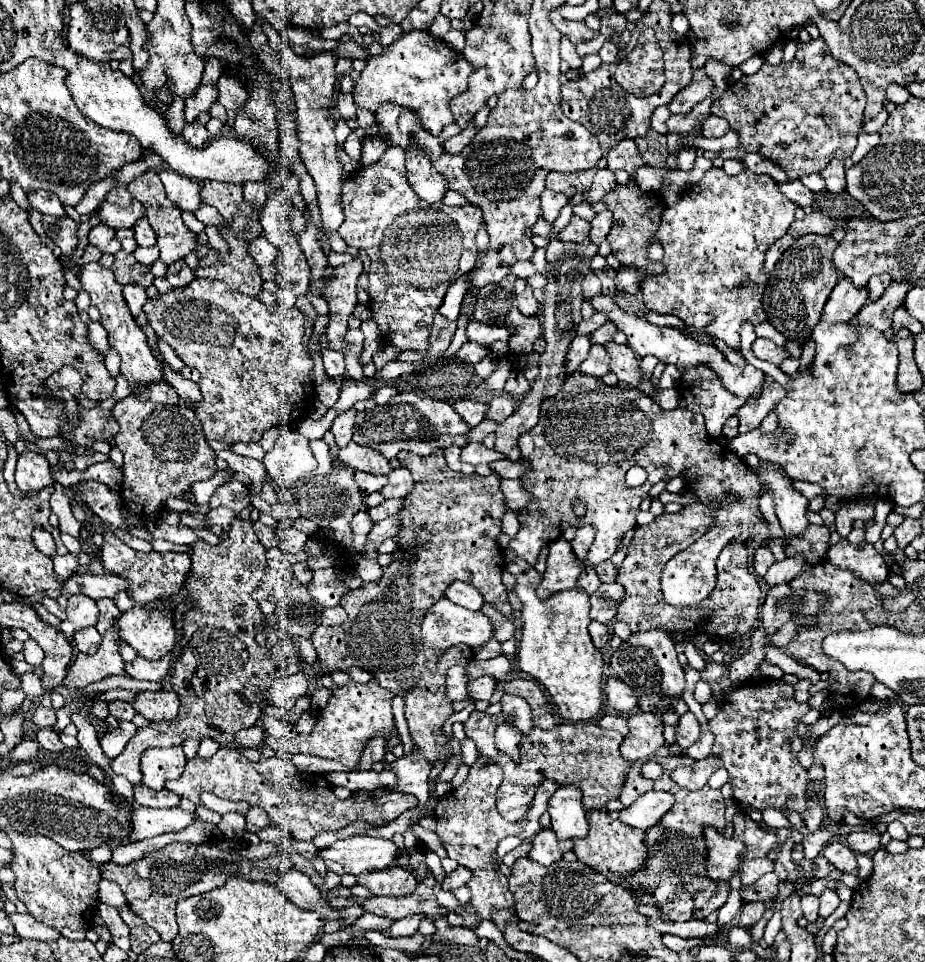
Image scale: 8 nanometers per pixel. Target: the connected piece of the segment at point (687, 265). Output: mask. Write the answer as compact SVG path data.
M709 168L697 184L683 192L677 204L663 212L655 238L665 250L663 264L667 272L661 276L645 278L643 300L647 308L657 314L675 314L687 324L691 332L705 332L739 350L741 324L745 320L751 324L767 320L761 304L761 292L767 284L767 276L763 274L763 260L767 248L777 238L781 238L795 220L795 208L795 202L783 196L777 182L767 174L755 174L745 168L741 174L729 176L723 168Z

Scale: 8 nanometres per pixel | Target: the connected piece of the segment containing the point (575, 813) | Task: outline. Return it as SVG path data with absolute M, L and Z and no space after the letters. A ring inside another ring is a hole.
M575 786L557 788L547 804L547 812L551 814L551 828L561 840L587 836L587 820L579 788Z

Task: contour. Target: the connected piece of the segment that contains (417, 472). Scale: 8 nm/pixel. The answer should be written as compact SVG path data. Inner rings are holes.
M433 452L431 456L399 454L399 458L411 470L417 486L405 496L405 506L399 514L403 528L397 536L399 548L393 552L395 562L385 568L379 584L363 584L345 594L341 606L349 614L347 622L341 626L321 624L311 636L311 644L317 652L317 664L325 674L359 666L377 674L383 688L403 696L405 718L415 746L435 766L437 762L447 764L451 756L451 736L443 732L445 720L453 714L453 706L445 698L445 668L469 662L473 650L467 644L447 648L437 670L431 672L423 652L423 616L439 596L445 596L451 582L463 580L473 584L486 603L513 620L507 590L501 586L503 552L495 546L495 536L501 534L501 518L509 512L509 506L501 492L501 476L495 476L495 472L489 476L453 472L443 452ZM439 718L443 720L441 728L437 724Z

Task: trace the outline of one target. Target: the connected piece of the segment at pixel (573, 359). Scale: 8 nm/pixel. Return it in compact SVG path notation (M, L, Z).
M575 336L567 354L567 374L573 374L579 368L579 364L587 358L589 348L591 348L591 336Z

